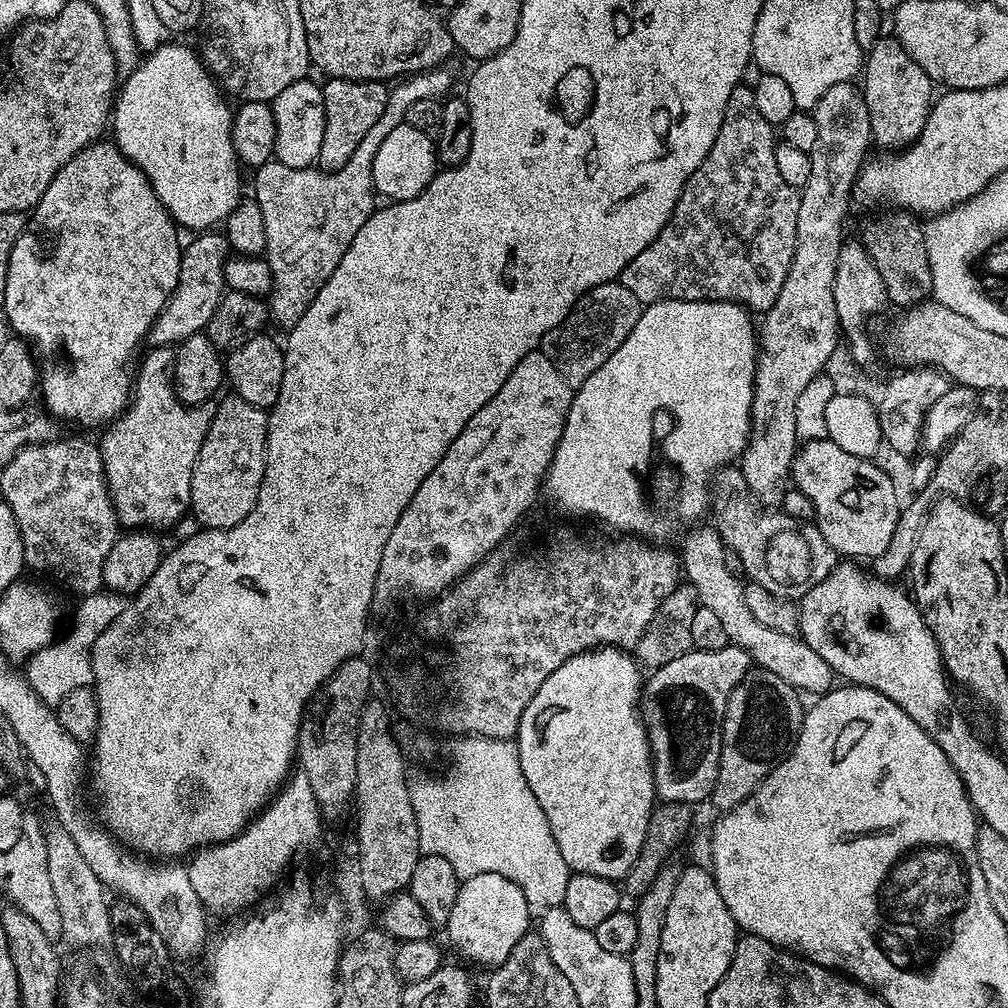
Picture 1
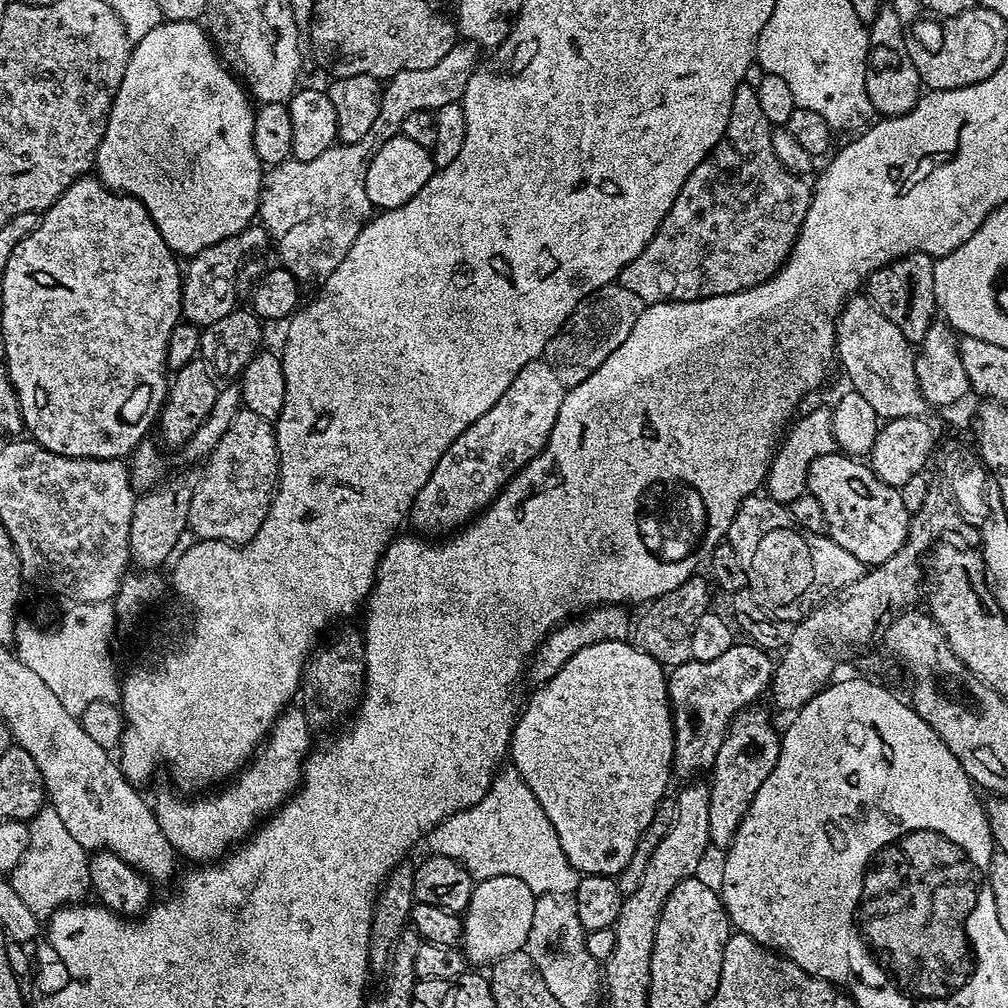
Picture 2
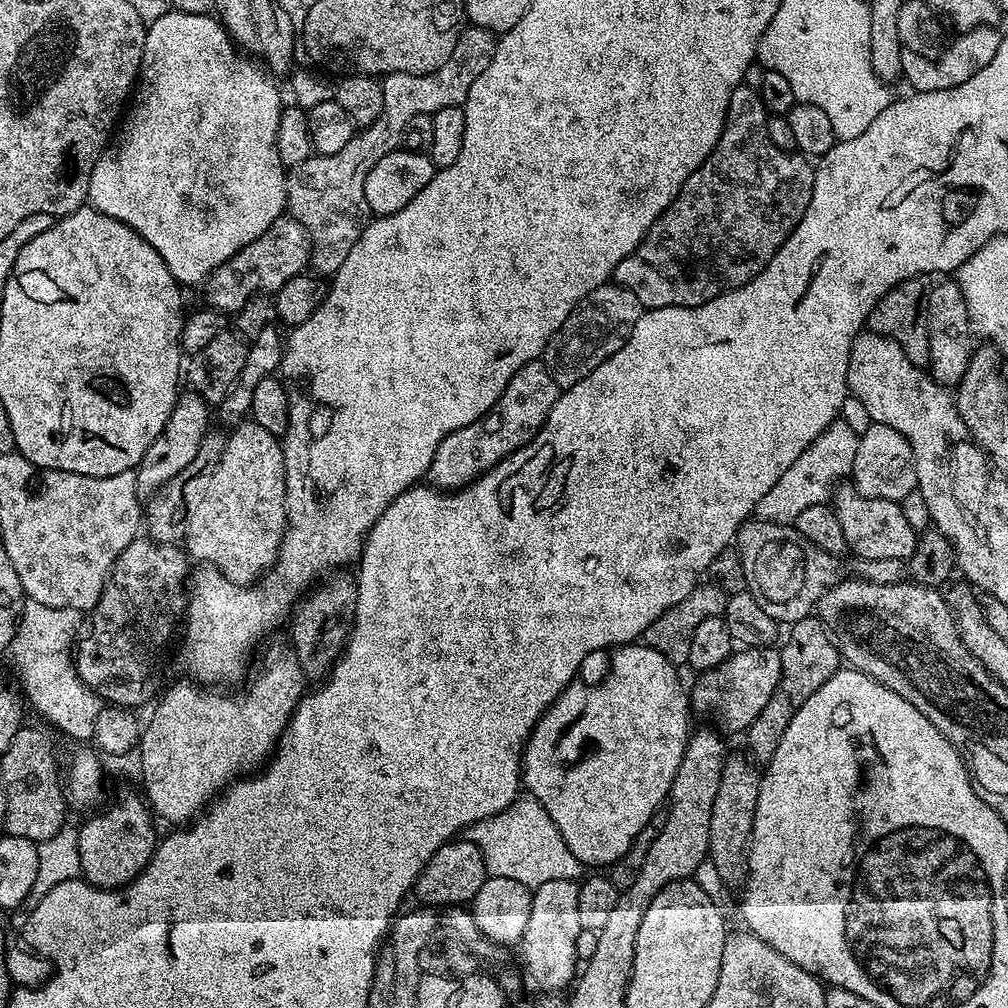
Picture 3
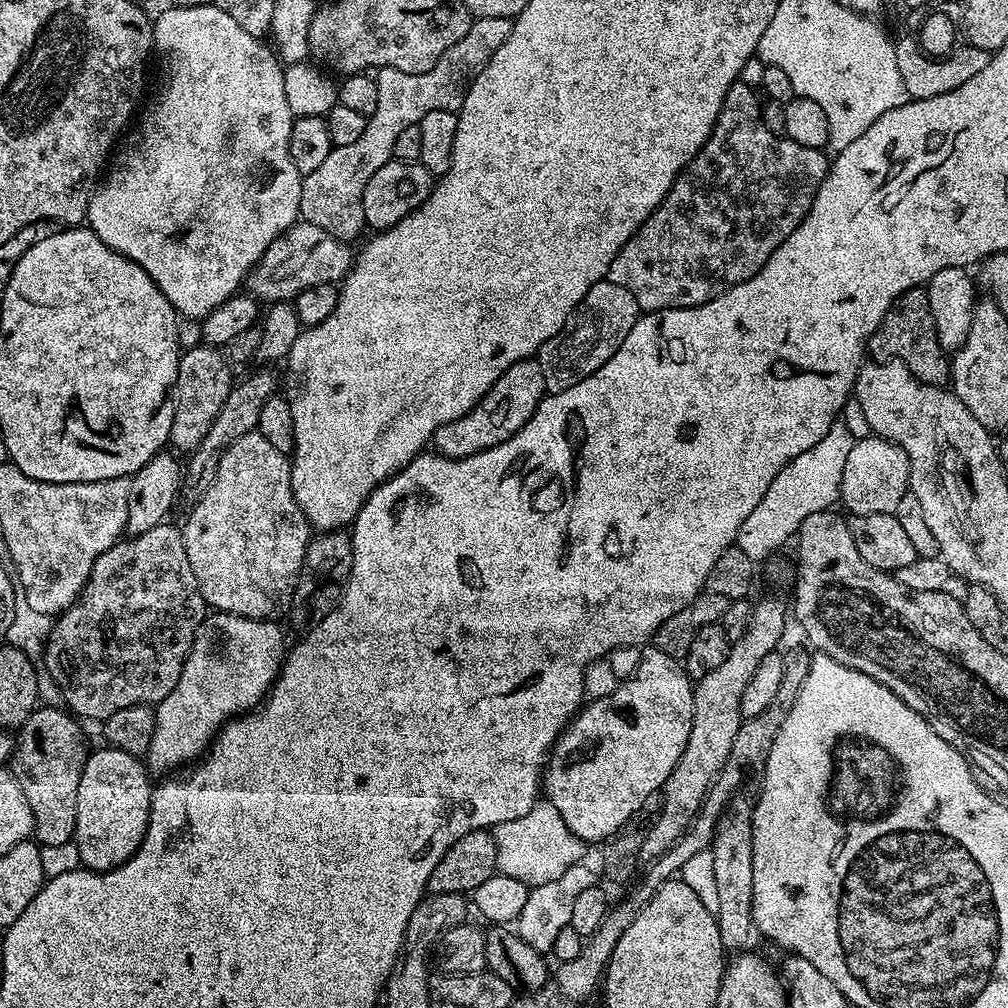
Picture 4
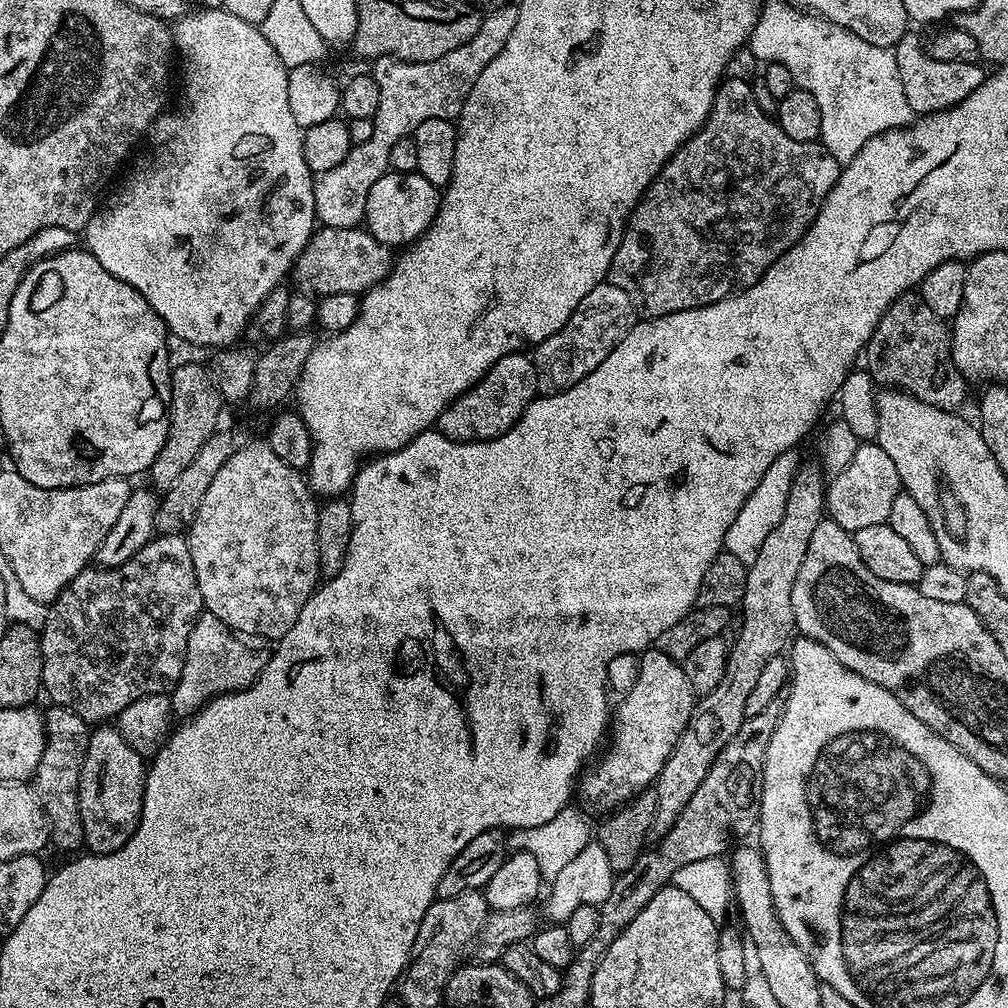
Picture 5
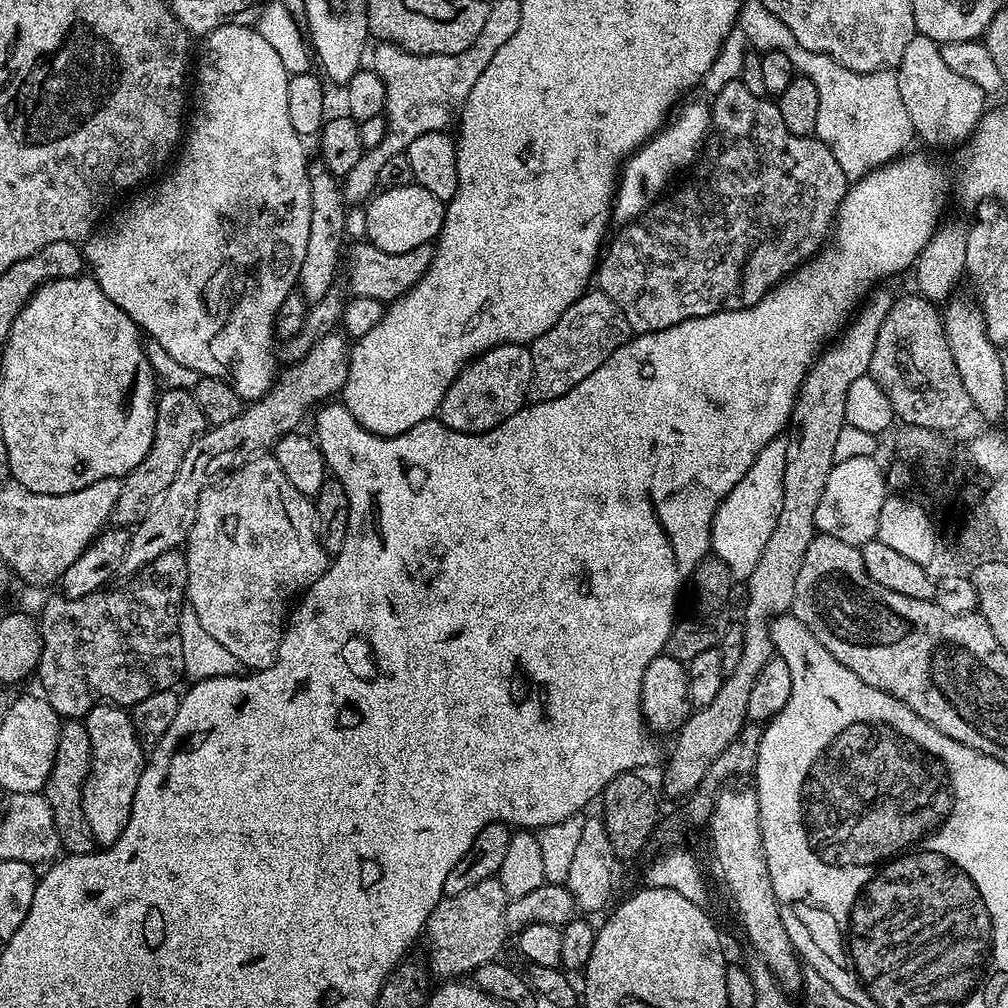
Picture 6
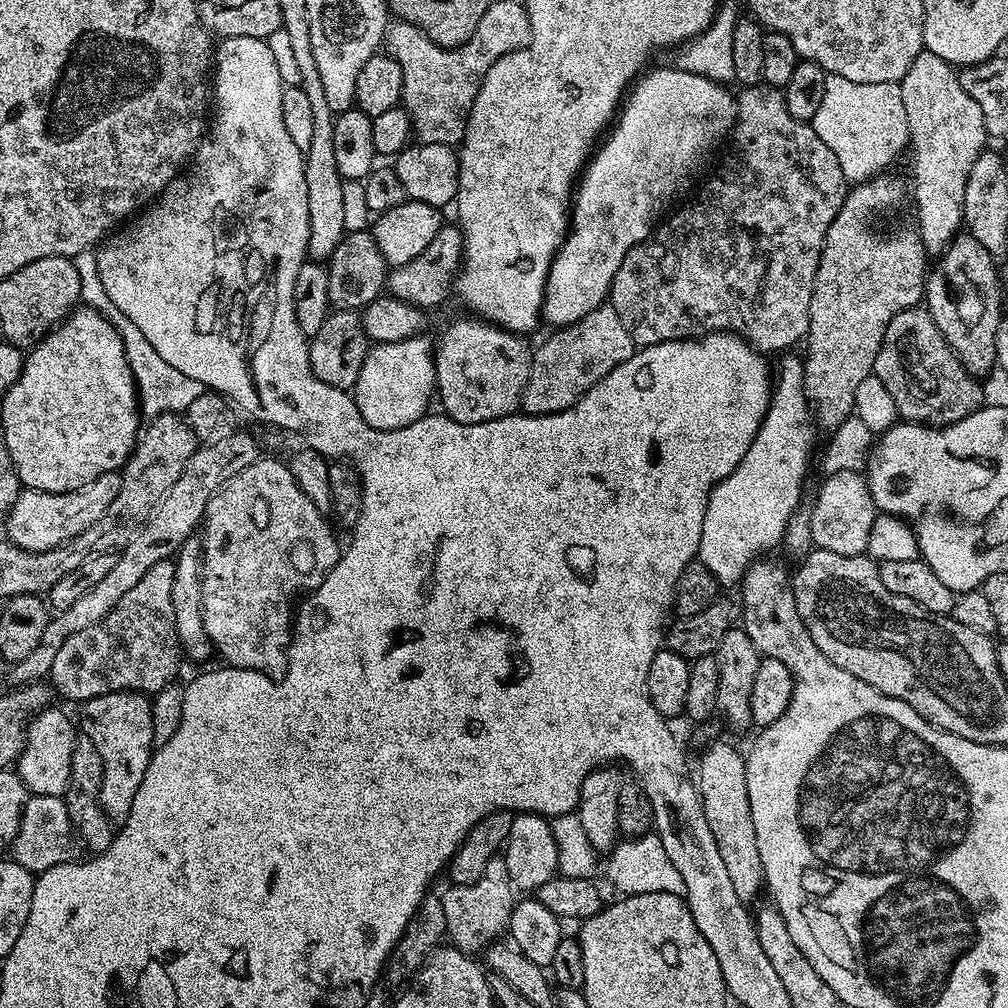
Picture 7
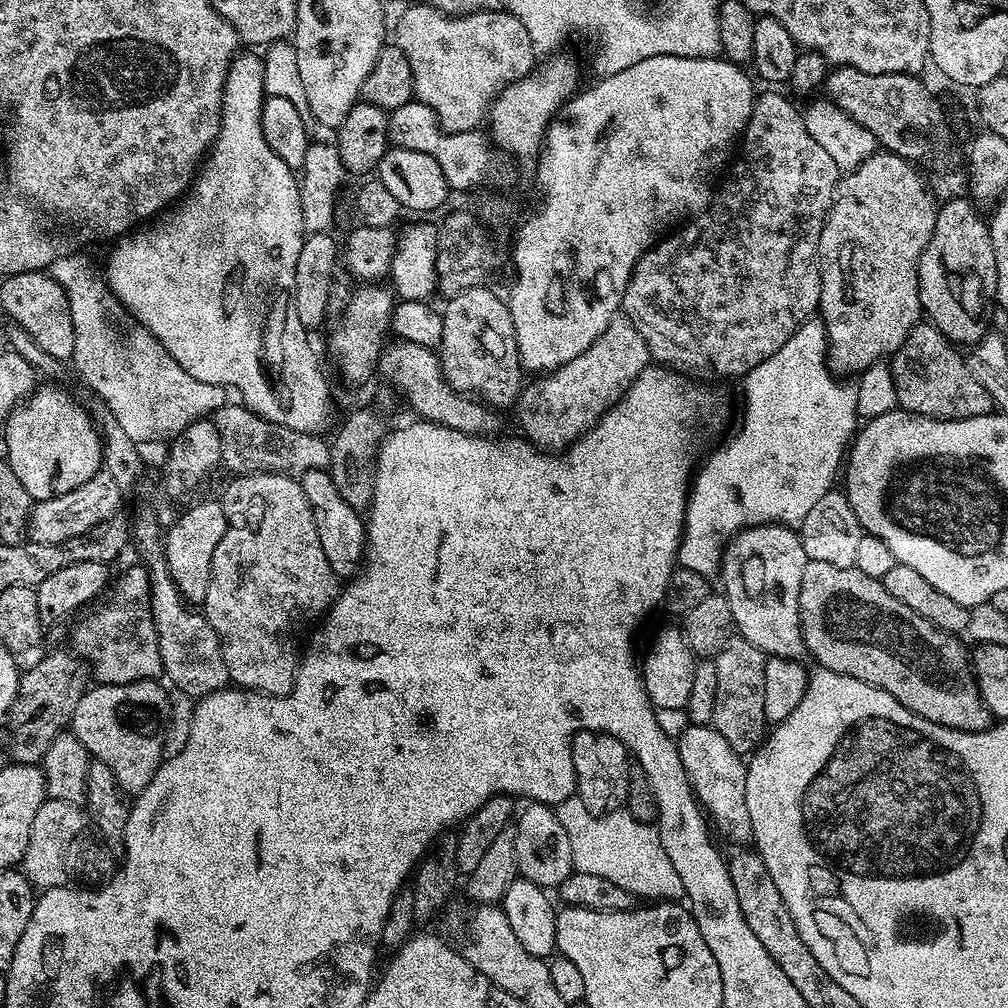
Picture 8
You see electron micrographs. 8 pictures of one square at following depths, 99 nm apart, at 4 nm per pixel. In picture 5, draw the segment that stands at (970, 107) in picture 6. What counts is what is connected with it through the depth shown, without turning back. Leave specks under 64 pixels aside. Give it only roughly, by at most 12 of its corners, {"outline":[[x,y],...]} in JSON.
{"outline":[[915,31],[894,46],[913,113],[961,104],[986,72],[971,59],[938,61]]}

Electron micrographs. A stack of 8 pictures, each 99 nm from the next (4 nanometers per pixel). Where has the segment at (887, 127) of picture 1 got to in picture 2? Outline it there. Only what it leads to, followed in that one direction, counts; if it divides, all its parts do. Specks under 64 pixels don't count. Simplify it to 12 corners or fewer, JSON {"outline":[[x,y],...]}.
{"outline":[[881,6],[868,29],[866,94],[881,117],[920,101],[906,25]]}

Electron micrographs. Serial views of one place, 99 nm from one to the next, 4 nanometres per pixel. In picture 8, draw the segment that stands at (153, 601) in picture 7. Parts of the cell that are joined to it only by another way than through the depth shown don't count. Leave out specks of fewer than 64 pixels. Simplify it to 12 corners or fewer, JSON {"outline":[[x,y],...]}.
{"outline":[[136,562],[71,647],[96,684],[164,676],[152,586]]}

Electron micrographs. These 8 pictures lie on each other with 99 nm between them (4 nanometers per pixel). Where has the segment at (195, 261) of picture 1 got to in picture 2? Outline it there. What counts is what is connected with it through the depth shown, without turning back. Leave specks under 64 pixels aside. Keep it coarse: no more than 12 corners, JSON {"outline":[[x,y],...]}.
{"outline":[[262,226],[206,246],[187,261],[180,311],[187,323],[213,324],[237,307],[236,276]]}

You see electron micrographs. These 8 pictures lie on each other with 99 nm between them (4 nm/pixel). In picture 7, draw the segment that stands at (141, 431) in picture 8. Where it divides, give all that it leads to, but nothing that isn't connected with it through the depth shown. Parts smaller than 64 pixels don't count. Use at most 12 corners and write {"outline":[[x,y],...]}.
{"outline":[[95,251],[74,259],[81,301],[116,327],[141,413],[187,413],[205,392],[114,307]]}

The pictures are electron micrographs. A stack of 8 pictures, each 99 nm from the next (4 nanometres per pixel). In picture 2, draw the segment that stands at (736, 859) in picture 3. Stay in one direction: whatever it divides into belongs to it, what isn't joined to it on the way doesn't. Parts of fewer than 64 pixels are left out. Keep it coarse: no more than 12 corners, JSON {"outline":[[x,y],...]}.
{"outline":[[761,706],[733,718],[710,769],[710,841],[727,849],[778,762]]}

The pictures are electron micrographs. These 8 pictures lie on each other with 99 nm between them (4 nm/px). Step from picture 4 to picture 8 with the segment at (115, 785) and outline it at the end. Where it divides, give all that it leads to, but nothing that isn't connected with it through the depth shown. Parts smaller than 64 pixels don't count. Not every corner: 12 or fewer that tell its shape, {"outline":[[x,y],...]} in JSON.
{"outline":[[159,679],[89,687],[72,735],[139,796],[164,754]]}

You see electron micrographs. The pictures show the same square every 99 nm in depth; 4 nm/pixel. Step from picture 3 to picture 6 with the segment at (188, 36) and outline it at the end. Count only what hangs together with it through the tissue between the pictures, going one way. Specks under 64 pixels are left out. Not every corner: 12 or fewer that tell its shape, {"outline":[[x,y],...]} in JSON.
{"outline":[[203,37],[165,180],[83,241],[170,358],[245,402],[310,235],[290,74]]}

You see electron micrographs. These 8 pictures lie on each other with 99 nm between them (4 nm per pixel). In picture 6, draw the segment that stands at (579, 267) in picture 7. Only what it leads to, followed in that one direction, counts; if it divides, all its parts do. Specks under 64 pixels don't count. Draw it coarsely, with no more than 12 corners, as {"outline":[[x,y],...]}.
{"outline":[[681,103],[624,161],[612,206],[637,220],[697,163],[707,103]]}

